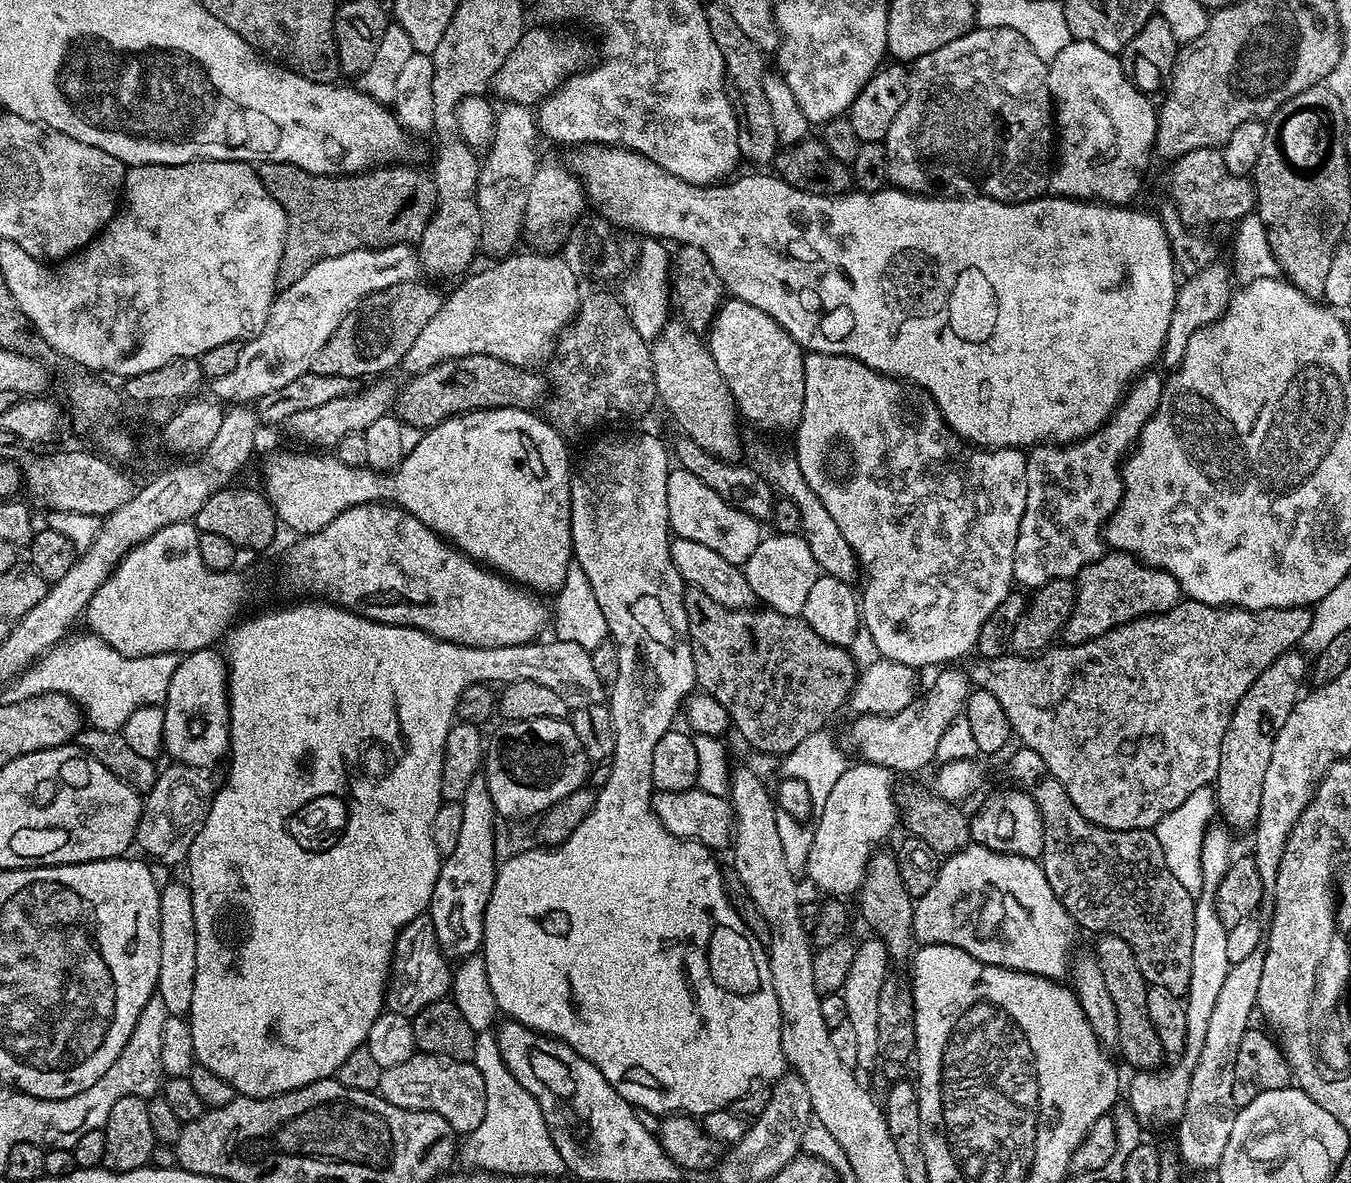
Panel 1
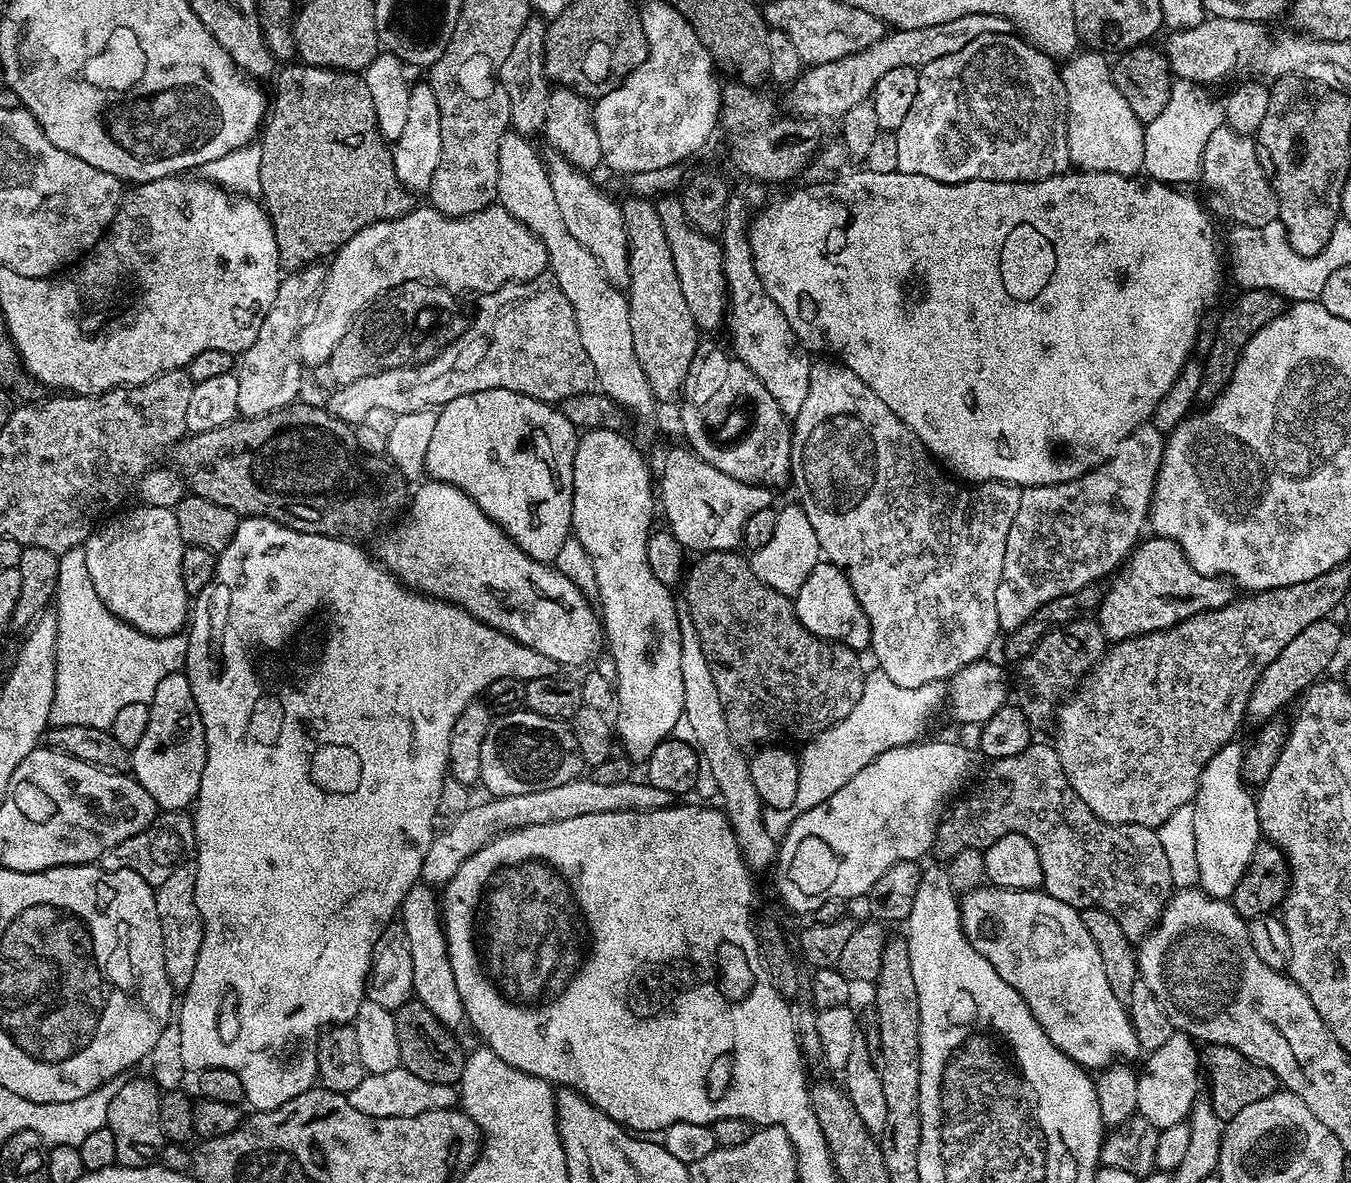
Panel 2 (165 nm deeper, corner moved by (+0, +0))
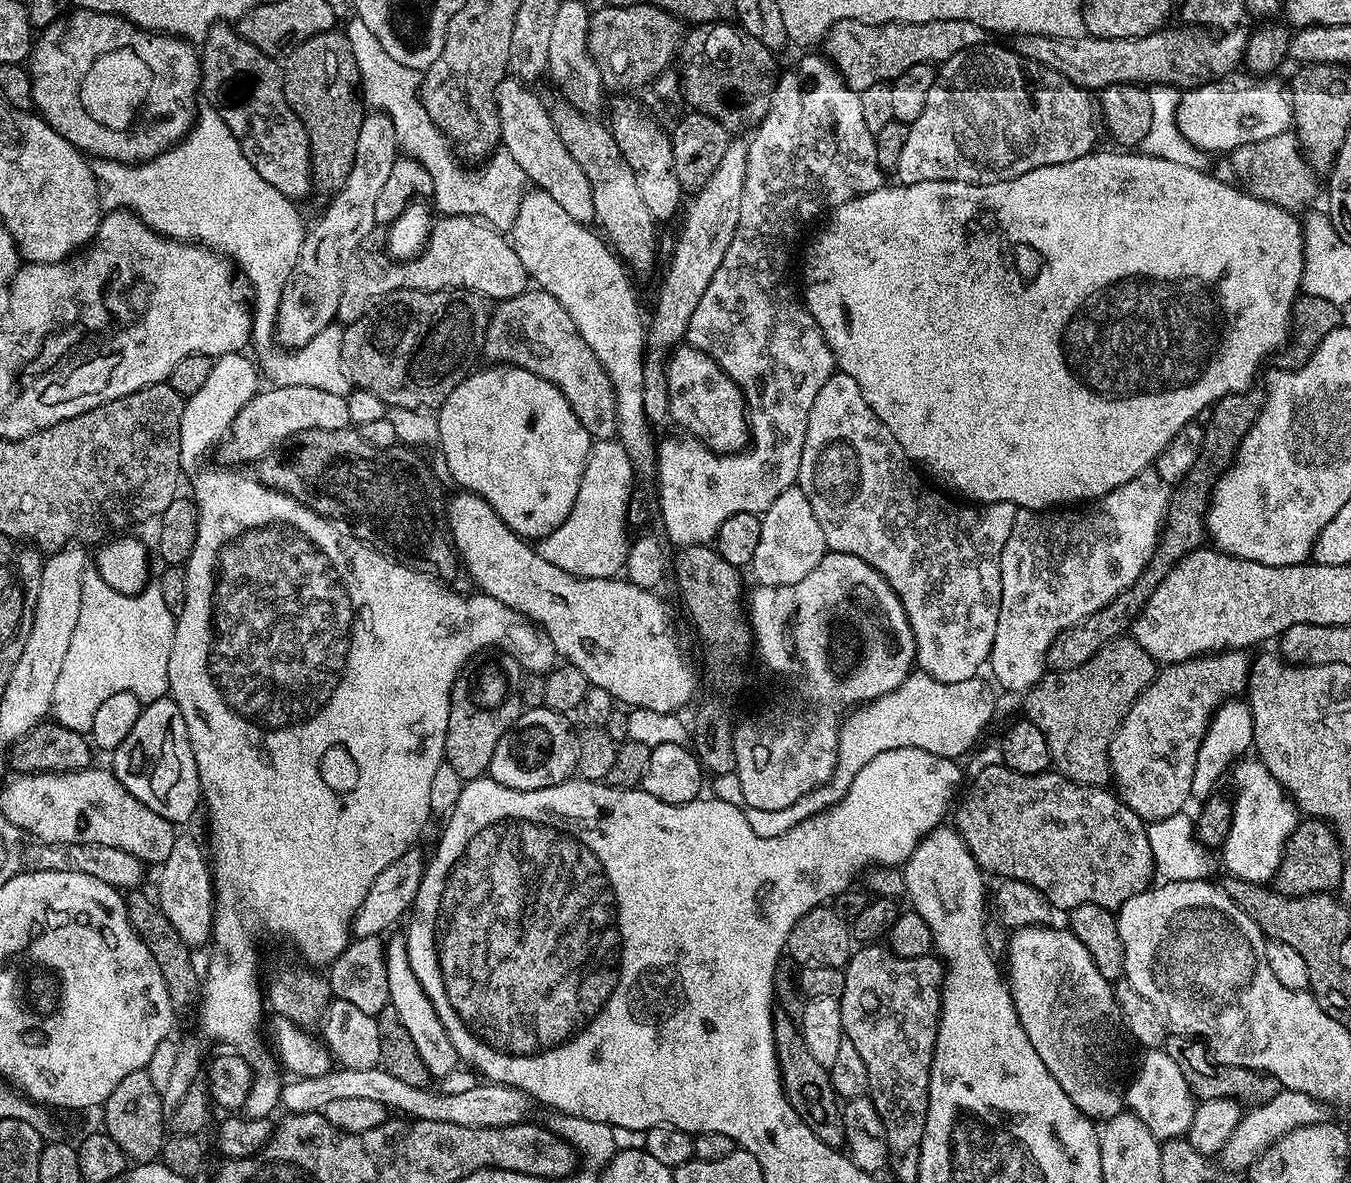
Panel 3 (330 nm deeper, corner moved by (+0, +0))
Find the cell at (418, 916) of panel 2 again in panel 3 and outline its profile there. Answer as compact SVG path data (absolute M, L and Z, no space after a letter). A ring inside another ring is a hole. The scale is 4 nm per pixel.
M389 935L386 940L386 974L388 975L388 1004L398 1014L402 1026L406 1026L406 1034L410 1034L410 1042L414 1042L414 1050L418 1050L418 1058L426 1064L429 1077L448 1076L461 1063L460 1055L454 1050L454 1042L446 1034L446 1026L438 1018L430 998L426 998L426 990L414 978L414 970L410 966L408 945L405 937Z

